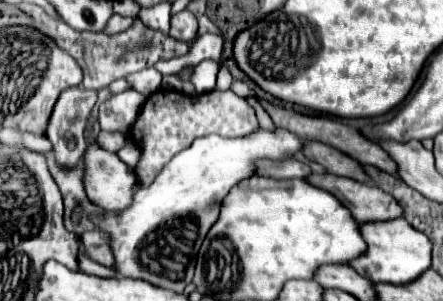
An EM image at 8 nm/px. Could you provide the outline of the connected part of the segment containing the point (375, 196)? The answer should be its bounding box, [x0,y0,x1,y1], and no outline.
[306,174,404,222]

